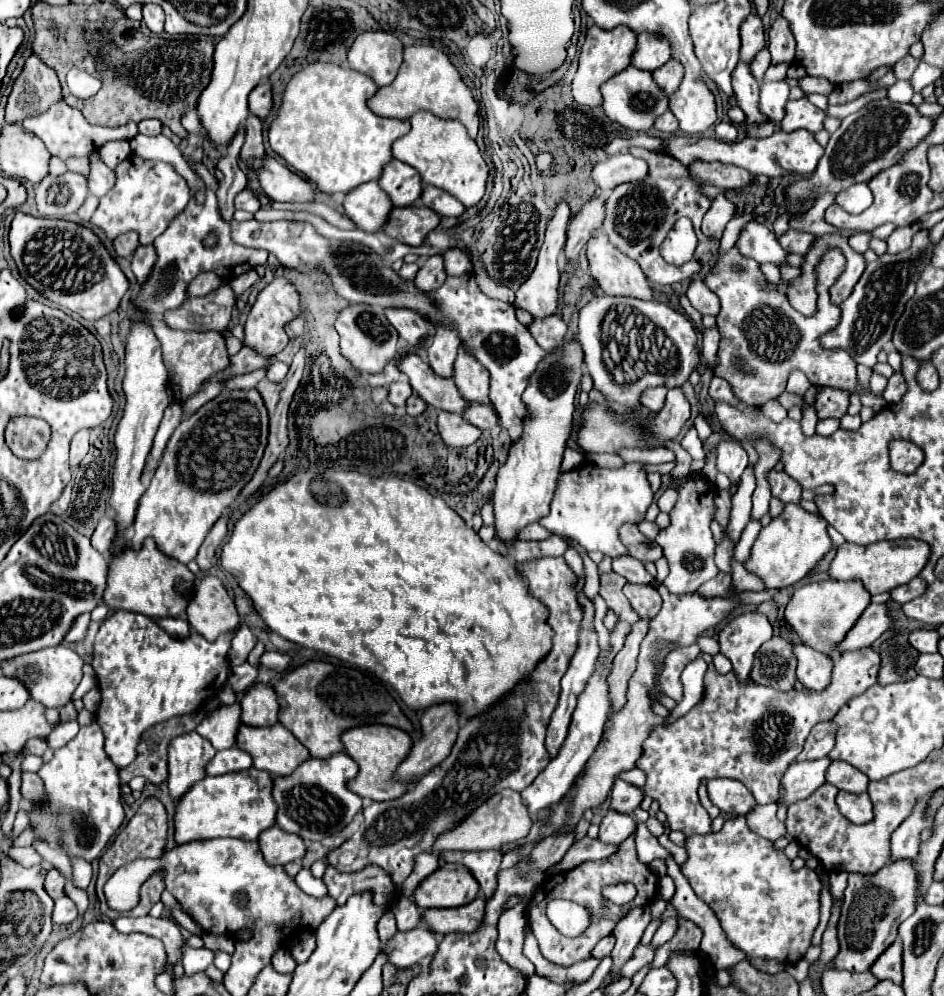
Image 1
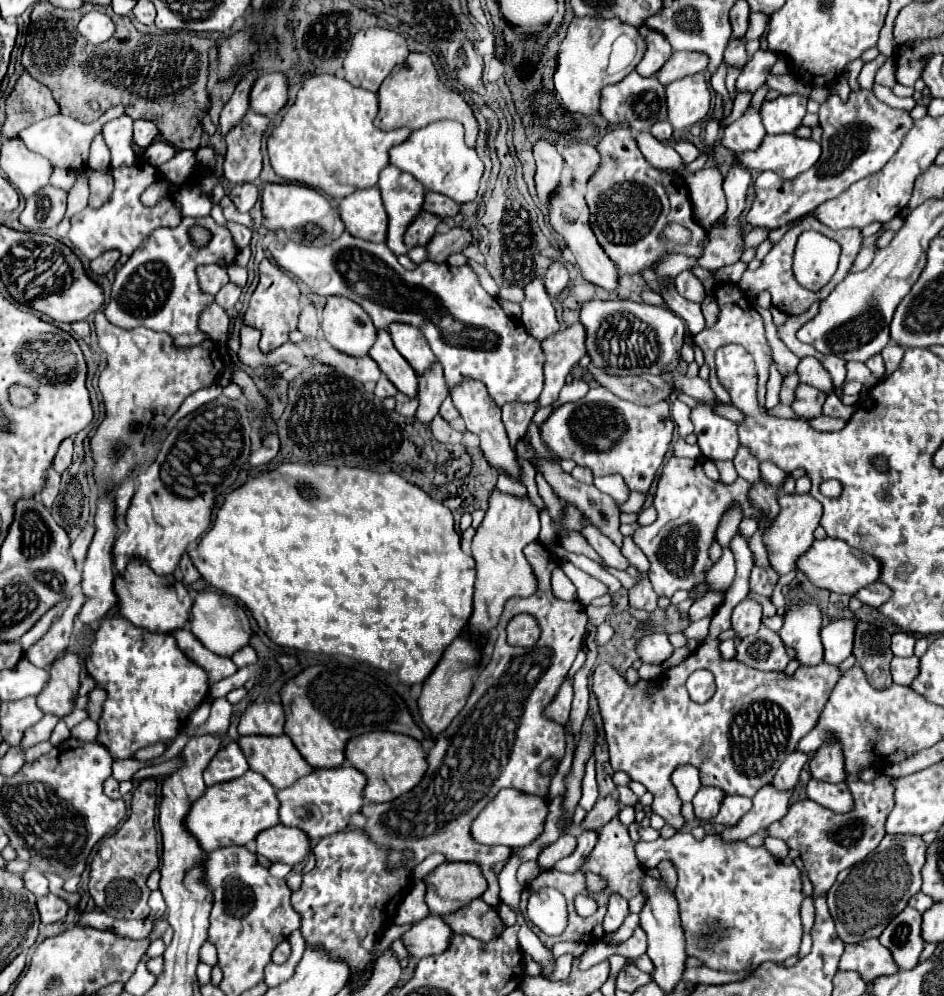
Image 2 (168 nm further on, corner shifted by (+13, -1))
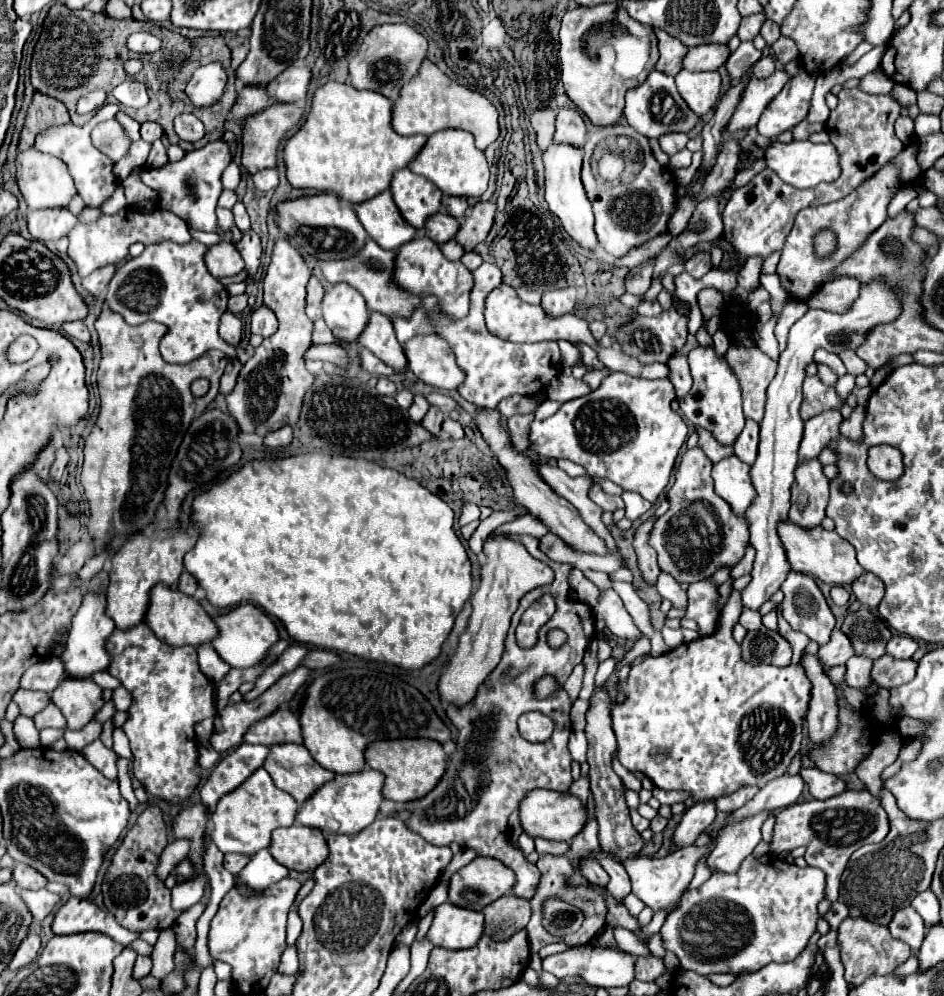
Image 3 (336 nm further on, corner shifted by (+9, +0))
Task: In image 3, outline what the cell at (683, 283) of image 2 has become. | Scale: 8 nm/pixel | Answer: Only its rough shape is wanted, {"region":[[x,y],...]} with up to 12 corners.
{"region":[[697,251],[685,271],[701,279],[711,269],[711,255]]}

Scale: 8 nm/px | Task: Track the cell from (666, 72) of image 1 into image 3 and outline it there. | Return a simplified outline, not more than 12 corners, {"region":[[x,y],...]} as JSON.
{"region":[[717,43],[691,47],[683,67],[713,71],[731,51]]}

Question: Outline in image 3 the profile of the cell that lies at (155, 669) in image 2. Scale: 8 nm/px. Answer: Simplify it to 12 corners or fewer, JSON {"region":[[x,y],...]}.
{"region":[[115,629],[109,673],[133,695],[133,775],[179,805],[215,715],[193,647]]}

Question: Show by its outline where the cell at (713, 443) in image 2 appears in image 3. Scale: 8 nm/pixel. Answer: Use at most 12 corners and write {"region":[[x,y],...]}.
{"region":[[713,345],[689,351],[683,415],[731,445],[743,431],[741,385]]}

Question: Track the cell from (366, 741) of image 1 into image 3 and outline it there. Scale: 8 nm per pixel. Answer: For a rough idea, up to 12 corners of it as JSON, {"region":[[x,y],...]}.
{"region":[[431,739],[377,741],[367,765],[395,803],[425,797],[447,755]]}

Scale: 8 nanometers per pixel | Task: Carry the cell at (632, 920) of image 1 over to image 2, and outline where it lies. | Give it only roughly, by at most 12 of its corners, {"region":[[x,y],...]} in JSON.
{"region":[[611,896],[603,918],[605,932],[617,932],[629,914],[621,896]]}

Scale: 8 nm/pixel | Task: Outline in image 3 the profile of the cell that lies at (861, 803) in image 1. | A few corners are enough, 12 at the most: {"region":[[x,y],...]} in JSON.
{"region":[[801,767],[809,793],[823,801],[845,791],[837,775]]}

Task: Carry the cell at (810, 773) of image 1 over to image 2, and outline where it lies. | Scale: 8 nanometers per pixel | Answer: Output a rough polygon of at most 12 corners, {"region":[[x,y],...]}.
{"region":[[765,784],[741,824],[725,828],[723,840],[747,840],[783,818],[793,790]]}

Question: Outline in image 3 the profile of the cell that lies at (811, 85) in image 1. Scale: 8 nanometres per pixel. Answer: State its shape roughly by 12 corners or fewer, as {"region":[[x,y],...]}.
{"region":[[761,57],[753,75],[765,79],[775,71],[773,57]]}

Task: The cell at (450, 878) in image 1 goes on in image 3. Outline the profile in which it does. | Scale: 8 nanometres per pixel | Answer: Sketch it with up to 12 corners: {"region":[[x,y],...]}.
{"region":[[475,857],[449,881],[449,901],[481,911],[511,893],[515,873]]}

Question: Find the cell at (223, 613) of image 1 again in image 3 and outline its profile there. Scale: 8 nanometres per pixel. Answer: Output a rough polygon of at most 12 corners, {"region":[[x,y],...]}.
{"region":[[251,603],[215,617],[211,645],[231,667],[259,665],[279,641]]}

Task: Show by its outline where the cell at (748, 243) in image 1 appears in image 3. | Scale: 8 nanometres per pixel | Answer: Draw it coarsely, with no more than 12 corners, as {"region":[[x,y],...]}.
{"region":[[653,264],[625,283],[627,293],[643,295],[651,285]]}

